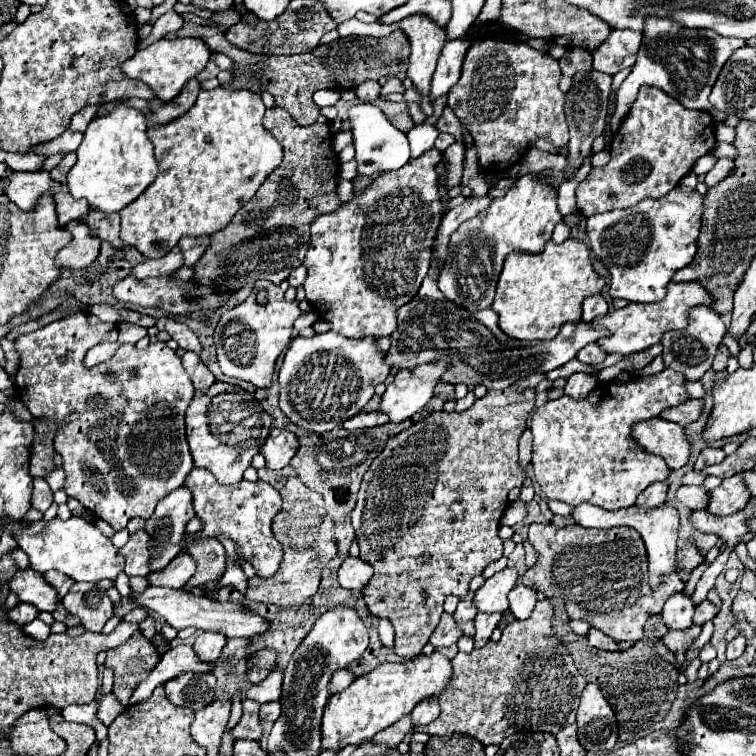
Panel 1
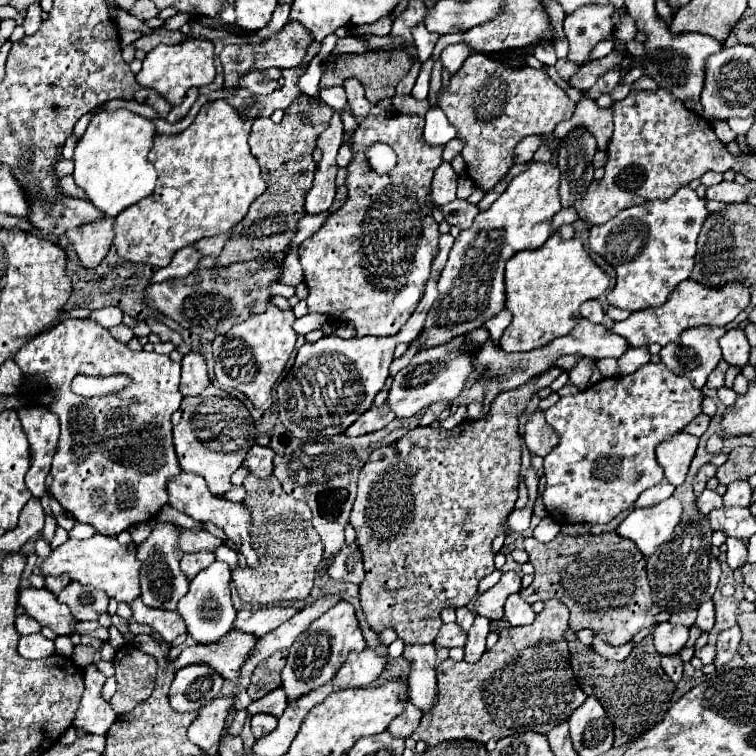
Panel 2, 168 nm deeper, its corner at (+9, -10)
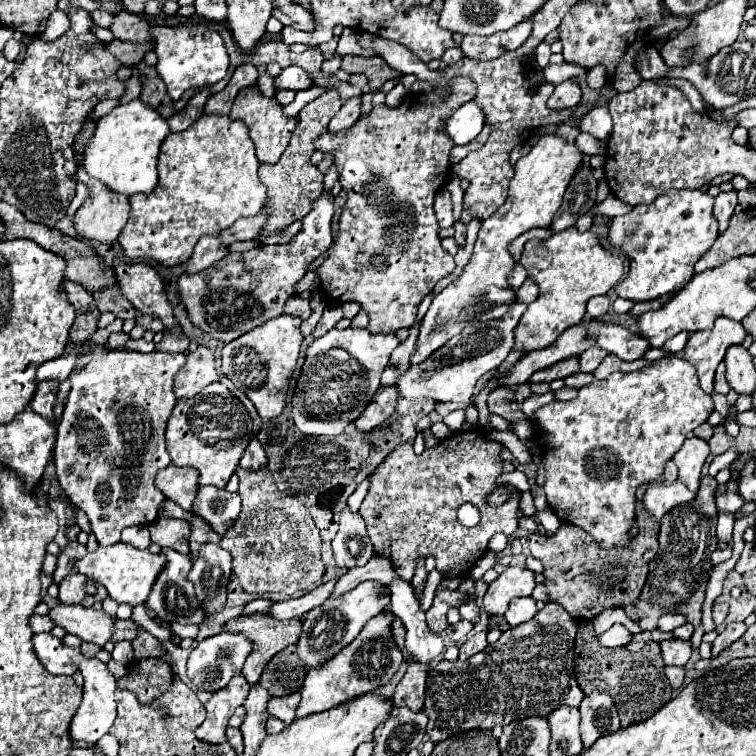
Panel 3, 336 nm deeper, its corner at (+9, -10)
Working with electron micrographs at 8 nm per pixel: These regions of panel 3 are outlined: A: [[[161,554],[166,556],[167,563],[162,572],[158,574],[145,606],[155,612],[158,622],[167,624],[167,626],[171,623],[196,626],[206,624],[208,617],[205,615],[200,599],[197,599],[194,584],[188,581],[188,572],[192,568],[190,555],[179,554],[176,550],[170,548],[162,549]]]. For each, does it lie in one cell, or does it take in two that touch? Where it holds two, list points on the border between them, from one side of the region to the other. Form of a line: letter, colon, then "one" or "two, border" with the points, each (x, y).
A: one

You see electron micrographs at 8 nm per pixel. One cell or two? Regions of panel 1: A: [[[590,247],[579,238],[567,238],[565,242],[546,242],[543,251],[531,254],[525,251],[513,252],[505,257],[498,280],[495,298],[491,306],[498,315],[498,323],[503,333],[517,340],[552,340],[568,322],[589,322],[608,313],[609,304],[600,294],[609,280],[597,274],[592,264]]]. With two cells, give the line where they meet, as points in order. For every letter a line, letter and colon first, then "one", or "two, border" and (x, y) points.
A: two, border (599, 293), (589, 295), (582, 302), (582, 320)

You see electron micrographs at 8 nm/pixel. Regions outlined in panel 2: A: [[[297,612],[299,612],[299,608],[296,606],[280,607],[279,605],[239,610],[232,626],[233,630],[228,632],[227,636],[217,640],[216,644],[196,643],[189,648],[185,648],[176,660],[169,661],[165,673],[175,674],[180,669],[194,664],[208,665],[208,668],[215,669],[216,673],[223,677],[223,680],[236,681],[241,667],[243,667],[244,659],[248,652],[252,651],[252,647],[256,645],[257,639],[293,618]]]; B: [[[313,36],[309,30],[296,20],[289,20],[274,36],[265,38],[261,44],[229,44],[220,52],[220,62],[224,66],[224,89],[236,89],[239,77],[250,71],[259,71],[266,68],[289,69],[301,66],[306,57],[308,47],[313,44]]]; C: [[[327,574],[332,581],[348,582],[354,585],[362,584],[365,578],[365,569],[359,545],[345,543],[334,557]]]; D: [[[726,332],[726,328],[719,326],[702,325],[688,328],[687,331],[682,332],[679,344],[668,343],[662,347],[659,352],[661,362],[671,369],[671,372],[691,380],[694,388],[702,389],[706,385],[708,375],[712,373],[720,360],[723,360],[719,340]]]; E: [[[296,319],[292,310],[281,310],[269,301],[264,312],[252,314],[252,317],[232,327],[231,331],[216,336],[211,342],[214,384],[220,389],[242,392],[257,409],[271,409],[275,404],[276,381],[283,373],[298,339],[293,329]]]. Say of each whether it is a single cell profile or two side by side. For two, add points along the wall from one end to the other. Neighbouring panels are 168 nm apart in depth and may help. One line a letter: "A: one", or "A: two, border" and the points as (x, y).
A: two, border (233, 629), (245, 631), (257, 638)
B: one
C: one
D: one
E: one

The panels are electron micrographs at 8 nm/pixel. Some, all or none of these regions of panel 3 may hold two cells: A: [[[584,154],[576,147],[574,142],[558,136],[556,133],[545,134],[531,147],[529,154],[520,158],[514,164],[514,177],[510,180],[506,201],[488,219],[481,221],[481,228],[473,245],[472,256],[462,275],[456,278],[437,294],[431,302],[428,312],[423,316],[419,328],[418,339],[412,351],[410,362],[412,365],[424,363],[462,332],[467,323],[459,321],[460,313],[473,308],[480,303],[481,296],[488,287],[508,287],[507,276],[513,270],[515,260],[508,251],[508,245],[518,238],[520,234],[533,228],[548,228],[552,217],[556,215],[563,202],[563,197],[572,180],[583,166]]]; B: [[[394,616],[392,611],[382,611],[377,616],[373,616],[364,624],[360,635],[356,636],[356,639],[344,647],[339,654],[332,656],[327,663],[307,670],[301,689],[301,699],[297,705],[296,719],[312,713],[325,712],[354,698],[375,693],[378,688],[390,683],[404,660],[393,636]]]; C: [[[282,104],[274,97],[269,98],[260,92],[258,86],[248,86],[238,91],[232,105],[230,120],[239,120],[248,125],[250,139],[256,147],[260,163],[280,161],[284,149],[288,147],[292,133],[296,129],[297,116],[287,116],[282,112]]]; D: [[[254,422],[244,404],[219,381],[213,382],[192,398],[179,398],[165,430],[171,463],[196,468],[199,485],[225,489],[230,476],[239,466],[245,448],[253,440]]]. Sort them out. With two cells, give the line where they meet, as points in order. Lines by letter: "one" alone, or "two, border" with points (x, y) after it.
A: one
B: one
C: one
D: one

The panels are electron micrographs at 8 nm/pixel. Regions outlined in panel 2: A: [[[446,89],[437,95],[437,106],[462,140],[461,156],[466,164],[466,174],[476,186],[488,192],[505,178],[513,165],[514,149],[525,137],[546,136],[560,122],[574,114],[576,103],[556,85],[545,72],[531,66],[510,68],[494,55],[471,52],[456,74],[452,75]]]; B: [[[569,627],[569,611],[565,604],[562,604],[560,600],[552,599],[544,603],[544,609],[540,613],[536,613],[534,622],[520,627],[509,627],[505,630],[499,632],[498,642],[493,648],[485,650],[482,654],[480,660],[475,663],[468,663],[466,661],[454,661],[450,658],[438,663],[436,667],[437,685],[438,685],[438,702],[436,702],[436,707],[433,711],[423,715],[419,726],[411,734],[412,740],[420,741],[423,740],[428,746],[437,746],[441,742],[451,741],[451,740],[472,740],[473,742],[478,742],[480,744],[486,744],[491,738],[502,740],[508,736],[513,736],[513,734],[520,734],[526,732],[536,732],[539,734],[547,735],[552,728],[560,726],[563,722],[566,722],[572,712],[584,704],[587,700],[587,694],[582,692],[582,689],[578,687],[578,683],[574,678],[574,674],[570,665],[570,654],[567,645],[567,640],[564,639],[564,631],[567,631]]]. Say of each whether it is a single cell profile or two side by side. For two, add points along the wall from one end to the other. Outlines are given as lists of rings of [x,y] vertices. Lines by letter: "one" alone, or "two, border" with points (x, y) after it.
A: one
B: one

